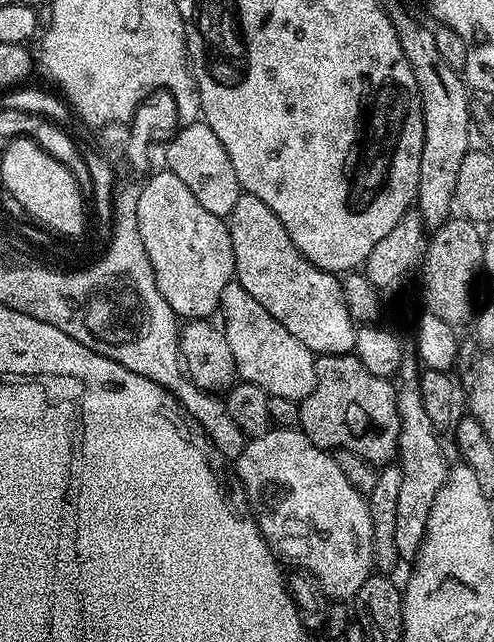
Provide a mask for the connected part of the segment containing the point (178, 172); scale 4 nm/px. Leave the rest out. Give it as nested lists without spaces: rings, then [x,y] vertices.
[[[195,122],[181,127],[172,139],[167,141],[168,149],[163,149],[163,159],[167,171],[172,172],[190,189],[190,194],[210,210],[210,214],[227,217],[234,210],[234,202],[242,195],[238,182],[238,174],[234,174],[234,166],[230,166],[230,154],[222,150],[222,142],[218,142],[218,134],[210,130],[203,122]]]

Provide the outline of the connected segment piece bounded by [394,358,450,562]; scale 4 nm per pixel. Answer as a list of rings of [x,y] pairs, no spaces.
[[[405,358],[398,373],[396,405],[400,419],[400,433],[396,439],[398,449],[398,467],[402,470],[402,486],[398,490],[398,515],[394,517],[394,546],[398,546],[401,561],[415,561],[426,535],[426,522],[430,518],[430,506],[448,481],[450,460],[444,457],[444,448],[440,445],[438,429],[426,415],[426,406],[422,406],[420,393],[421,369],[417,361]]]

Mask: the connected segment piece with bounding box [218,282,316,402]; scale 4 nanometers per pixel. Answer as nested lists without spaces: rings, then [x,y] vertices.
[[[235,282],[222,290],[218,309],[219,323],[226,342],[230,342],[230,354],[234,354],[236,375],[254,386],[262,386],[269,396],[288,398],[297,402],[305,400],[316,385],[316,356],[274,314],[269,314],[259,302],[250,298],[246,290]]]

